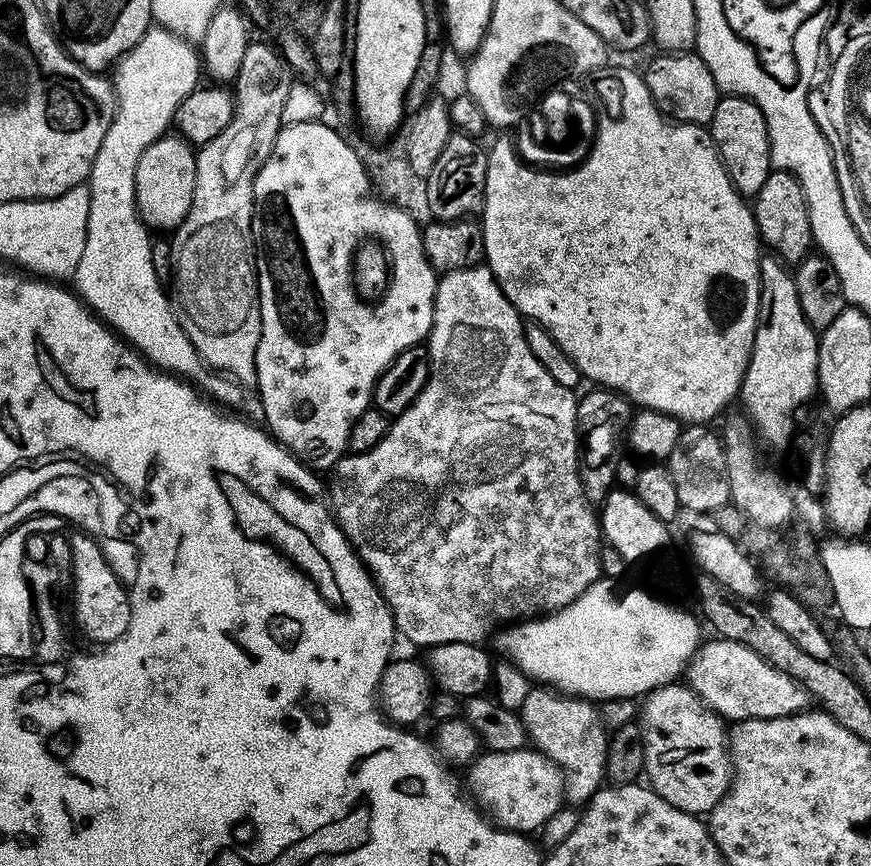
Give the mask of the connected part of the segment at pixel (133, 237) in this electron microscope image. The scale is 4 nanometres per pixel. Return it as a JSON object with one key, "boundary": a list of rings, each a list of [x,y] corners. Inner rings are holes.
{"boundary":[[[153,26],[149,28],[148,33],[140,39],[138,46],[134,46],[128,53],[121,56],[118,63],[115,65],[114,73],[116,72],[116,76],[114,75],[114,87],[116,89],[116,113],[110,122],[110,126],[106,130],[106,138],[102,138],[102,146],[98,146],[98,154],[94,158],[92,173],[90,173],[86,181],[88,189],[90,190],[90,218],[88,219],[88,229],[86,230],[86,250],[82,250],[82,262],[78,262],[78,270],[74,277],[74,291],[76,295],[100,317],[100,319],[120,337],[121,340],[131,344],[132,347],[152,365],[152,367],[158,368],[162,372],[167,372],[191,384],[193,388],[211,397],[217,405],[228,406],[224,404],[233,404],[234,407],[240,408],[248,400],[247,394],[244,393],[247,392],[245,387],[238,383],[238,381],[233,380],[231,376],[217,374],[213,369],[209,368],[198,354],[198,350],[194,350],[194,342],[190,342],[186,330],[182,330],[182,326],[176,317],[174,305],[170,299],[169,293],[166,291],[166,288],[164,293],[164,288],[160,285],[159,278],[156,277],[156,264],[152,261],[152,240],[148,237],[149,229],[146,227],[144,221],[140,219],[140,213],[136,210],[136,199],[134,198],[134,173],[138,170],[138,158],[142,158],[142,154],[146,154],[146,146],[153,144],[155,140],[160,139],[161,136],[165,135],[165,133],[173,127],[178,106],[201,83],[202,56],[197,49],[195,52],[192,48],[195,47],[193,47],[189,41],[174,35],[174,33],[169,32],[167,28]]]}

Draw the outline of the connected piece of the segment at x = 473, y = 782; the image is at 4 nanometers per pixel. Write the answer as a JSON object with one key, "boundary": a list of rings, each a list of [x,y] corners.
{"boundary":[[[525,746],[513,752],[485,751],[472,761],[467,772],[467,791],[471,799],[499,827],[510,832],[535,833],[556,811],[565,807],[563,772],[552,759],[531,747]]]}

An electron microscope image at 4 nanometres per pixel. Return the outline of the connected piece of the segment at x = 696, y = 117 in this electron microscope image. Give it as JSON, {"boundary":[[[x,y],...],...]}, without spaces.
{"boundary":[[[660,54],[657,57],[649,62],[648,72],[643,73],[656,107],[665,116],[682,124],[711,125],[722,93],[704,59],[699,54]]]}

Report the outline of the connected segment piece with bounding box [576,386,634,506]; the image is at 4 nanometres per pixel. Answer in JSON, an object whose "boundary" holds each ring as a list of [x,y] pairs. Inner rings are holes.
{"boundary":[[[596,386],[583,397],[579,397],[576,406],[576,431],[582,436],[582,479],[584,481],[584,495],[588,497],[589,504],[603,505],[608,493],[613,491],[614,476],[611,471],[599,472],[596,467],[603,460],[613,459],[612,451],[616,448],[616,432],[623,433],[627,429],[633,415],[629,401],[620,393],[611,391],[603,386]],[[584,432],[588,432],[584,436]],[[612,456],[612,457],[611,457]]]}

